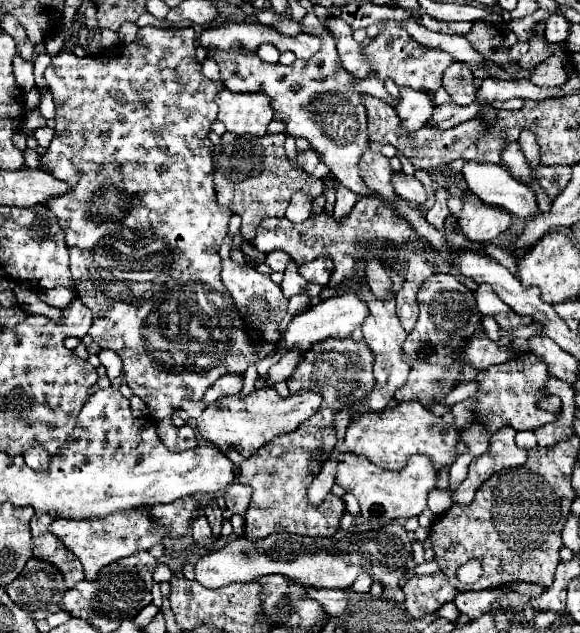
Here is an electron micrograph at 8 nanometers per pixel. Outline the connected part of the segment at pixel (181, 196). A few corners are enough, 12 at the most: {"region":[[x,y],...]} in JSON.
{"region":[[193,29],[53,55],[45,171],[89,337],[155,419],[279,347],[221,281]]}

